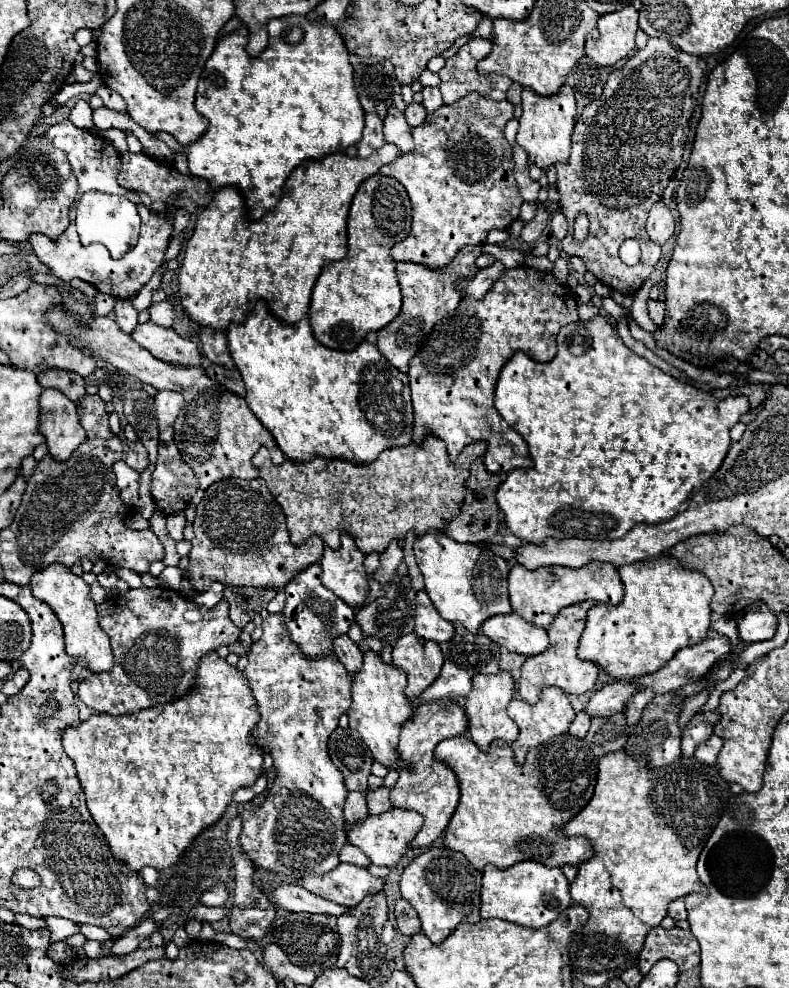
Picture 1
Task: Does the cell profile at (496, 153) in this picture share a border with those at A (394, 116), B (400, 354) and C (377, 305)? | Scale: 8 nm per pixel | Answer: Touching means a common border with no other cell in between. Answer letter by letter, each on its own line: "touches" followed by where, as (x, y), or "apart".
A: touches (412, 141)
B: touches (438, 268)
C: touches (411, 211)

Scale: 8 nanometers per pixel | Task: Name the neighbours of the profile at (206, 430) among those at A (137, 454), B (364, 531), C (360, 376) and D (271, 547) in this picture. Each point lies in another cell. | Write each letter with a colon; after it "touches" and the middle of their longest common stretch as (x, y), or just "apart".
A: apart
B: touches (270, 459)
C: touches (265, 428)
D: touches (230, 478)

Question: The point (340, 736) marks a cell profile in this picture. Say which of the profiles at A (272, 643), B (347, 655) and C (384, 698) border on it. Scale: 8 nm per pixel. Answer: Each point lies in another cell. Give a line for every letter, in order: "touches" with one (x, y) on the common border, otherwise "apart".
A: touches (333, 762)
B: apart
C: touches (363, 741)

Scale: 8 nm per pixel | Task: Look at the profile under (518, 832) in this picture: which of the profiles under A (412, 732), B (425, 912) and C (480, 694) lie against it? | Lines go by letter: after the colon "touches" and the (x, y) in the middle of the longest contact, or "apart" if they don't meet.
A: touches (455, 774)
B: touches (465, 858)
C: touches (489, 745)

